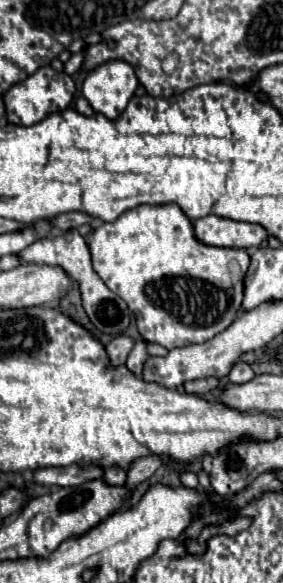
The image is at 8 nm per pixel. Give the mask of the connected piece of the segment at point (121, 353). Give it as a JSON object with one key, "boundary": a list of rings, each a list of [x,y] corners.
{"boundary":[[[120,335],[120,337],[112,339],[112,341],[108,343],[108,347],[106,347],[108,365],[110,365],[110,367],[120,367],[120,365],[124,365],[124,361],[126,361],[132,345],[134,345],[134,341],[132,341],[130,337],[126,337],[126,335]]]}

